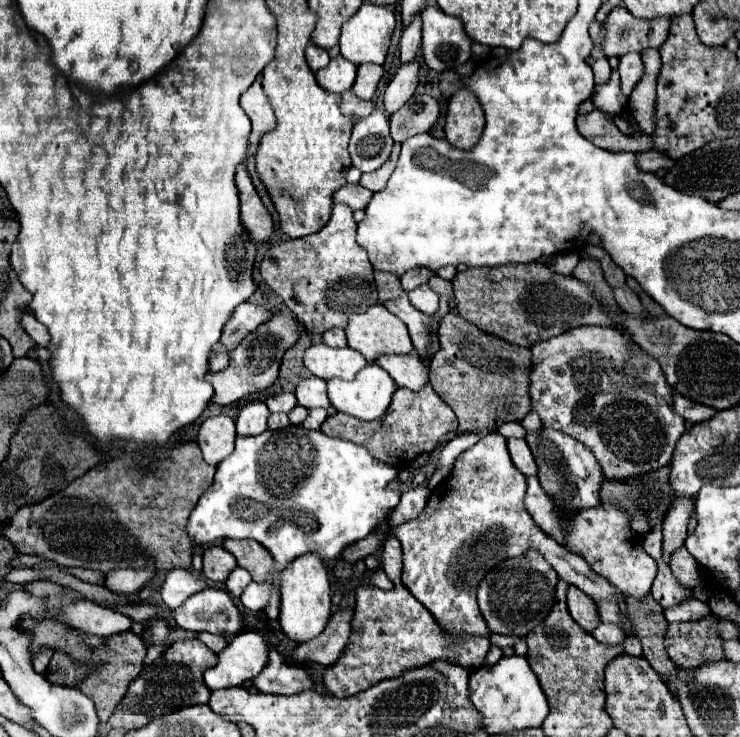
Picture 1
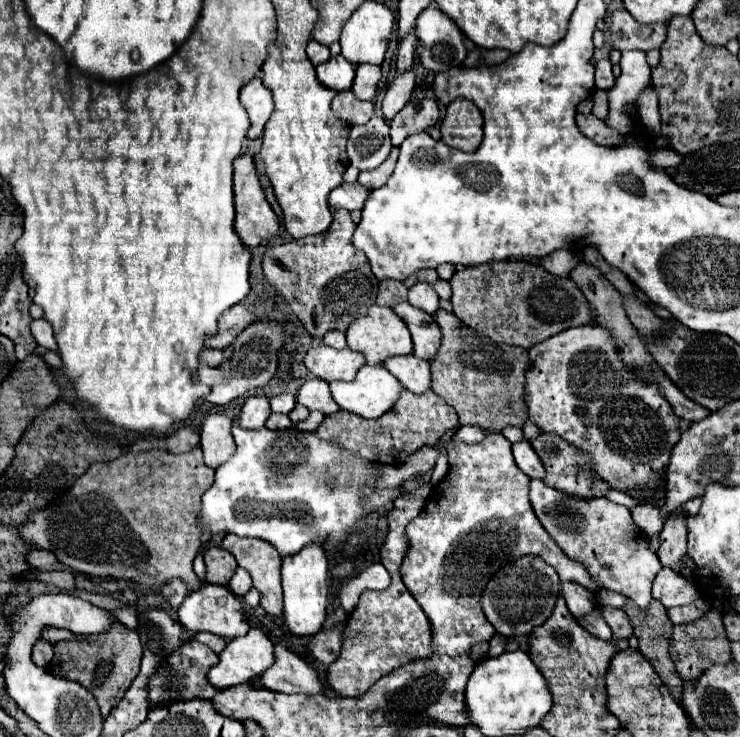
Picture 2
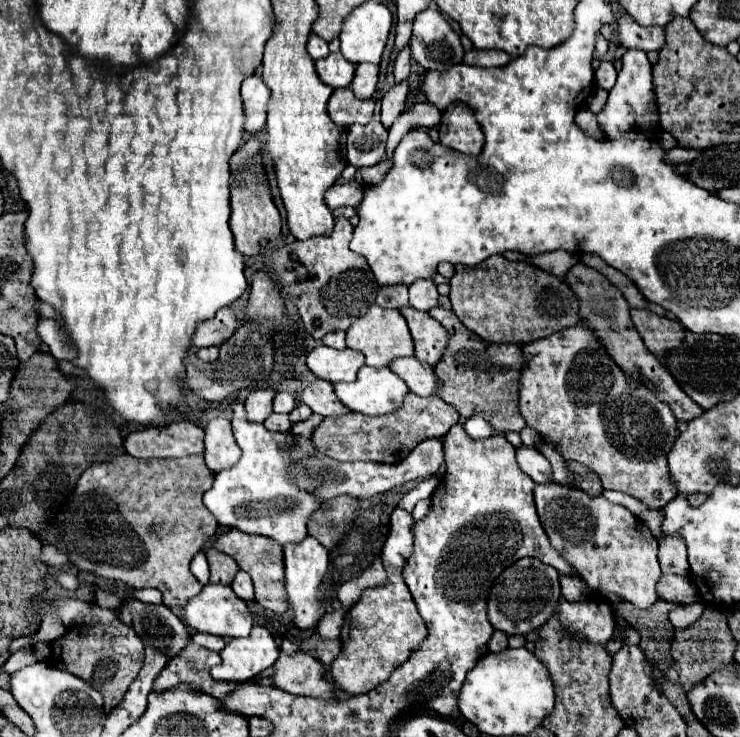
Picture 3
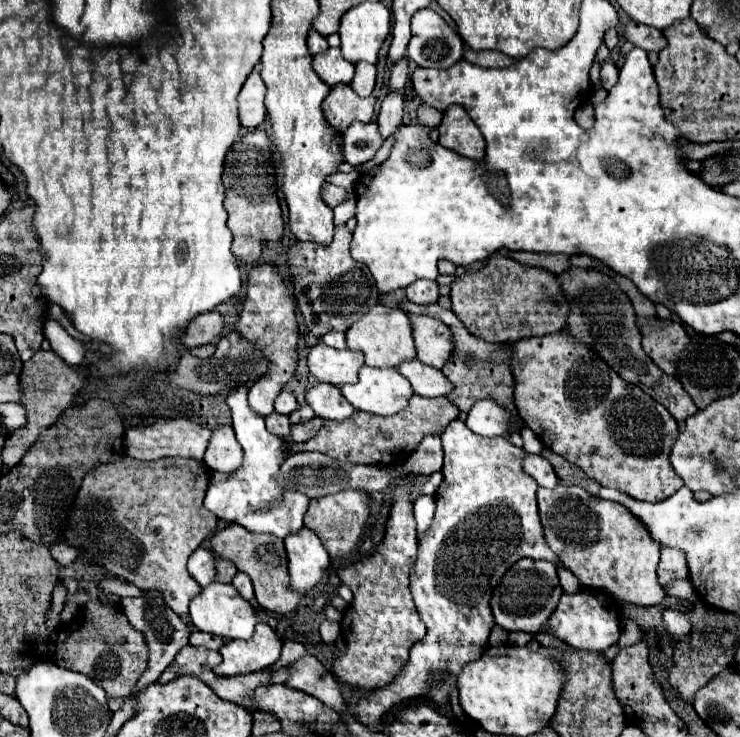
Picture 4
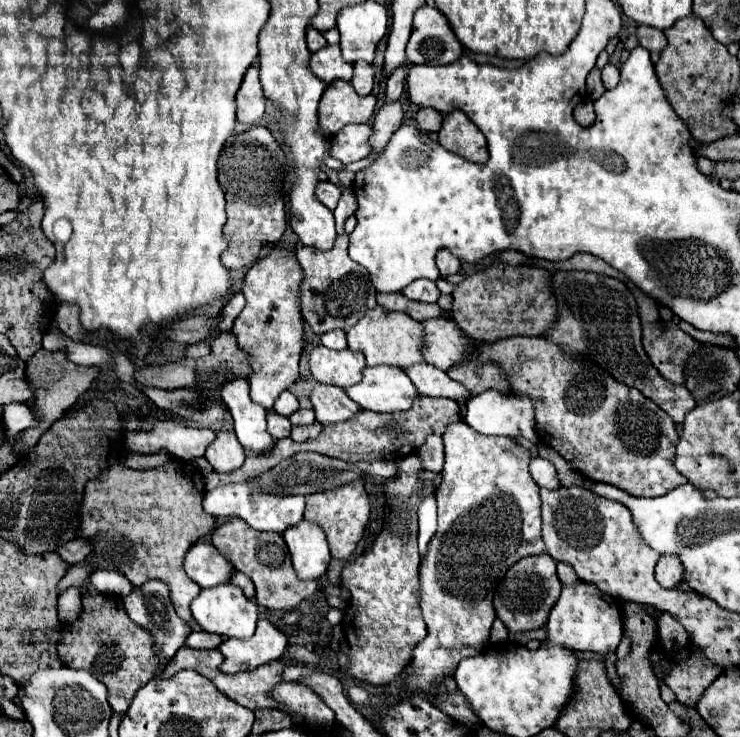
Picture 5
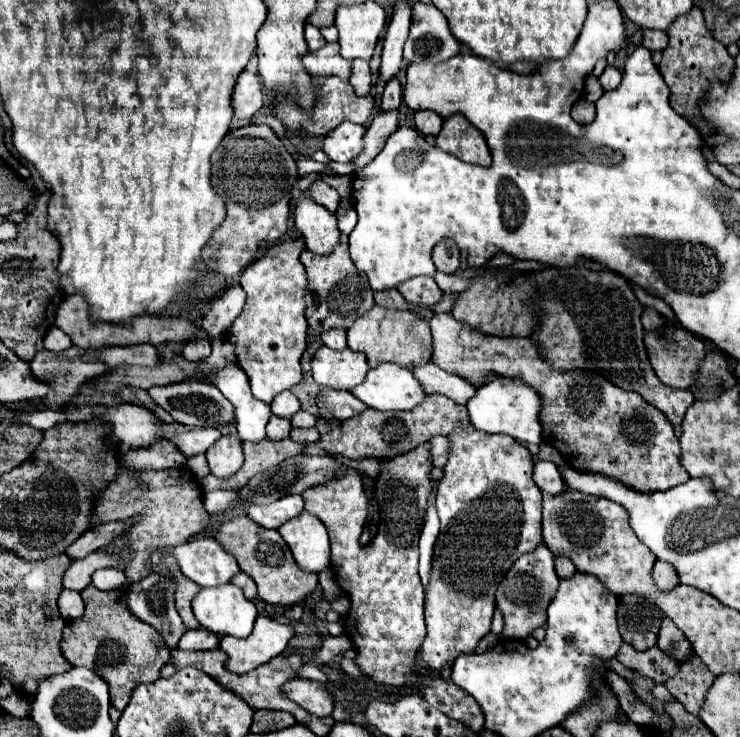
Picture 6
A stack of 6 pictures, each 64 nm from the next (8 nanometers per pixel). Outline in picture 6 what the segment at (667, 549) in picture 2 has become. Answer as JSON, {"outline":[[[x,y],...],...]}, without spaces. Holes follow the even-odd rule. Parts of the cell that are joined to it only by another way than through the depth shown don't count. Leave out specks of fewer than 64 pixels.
{"outline":[[[656,562],[654,564],[654,570],[652,570],[652,576],[654,576],[654,582],[660,590],[672,590],[676,588],[680,582],[678,582],[678,576],[676,576],[676,568],[674,566],[668,566],[668,562]]]}

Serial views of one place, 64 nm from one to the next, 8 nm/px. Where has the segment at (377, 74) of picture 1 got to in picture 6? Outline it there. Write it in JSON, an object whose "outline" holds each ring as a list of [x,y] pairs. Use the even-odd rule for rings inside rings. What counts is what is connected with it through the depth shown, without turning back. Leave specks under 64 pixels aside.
{"outline":[[[354,60],[352,62],[352,76],[350,76],[350,84],[354,86],[354,92],[358,96],[366,96],[370,92],[372,86],[372,72],[366,60]]]}

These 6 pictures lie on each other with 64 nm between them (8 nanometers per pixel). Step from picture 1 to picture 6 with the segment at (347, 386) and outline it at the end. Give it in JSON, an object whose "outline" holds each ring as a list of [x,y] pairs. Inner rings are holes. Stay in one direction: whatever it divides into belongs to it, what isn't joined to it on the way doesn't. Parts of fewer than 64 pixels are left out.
{"outline":[[[398,364],[370,368],[366,380],[350,392],[374,410],[412,410],[426,396],[412,372]]]}

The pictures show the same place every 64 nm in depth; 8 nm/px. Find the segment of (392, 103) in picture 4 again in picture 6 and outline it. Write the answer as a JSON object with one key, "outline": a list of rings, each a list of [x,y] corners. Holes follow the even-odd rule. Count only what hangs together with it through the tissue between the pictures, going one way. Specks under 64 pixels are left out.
{"outline":[[[390,110],[390,112],[378,112],[372,120],[372,124],[368,126],[366,130],[366,136],[364,136],[364,150],[362,154],[352,162],[356,166],[356,170],[364,168],[368,162],[372,162],[378,152],[384,148],[388,136],[392,132],[398,130],[398,110]]]}

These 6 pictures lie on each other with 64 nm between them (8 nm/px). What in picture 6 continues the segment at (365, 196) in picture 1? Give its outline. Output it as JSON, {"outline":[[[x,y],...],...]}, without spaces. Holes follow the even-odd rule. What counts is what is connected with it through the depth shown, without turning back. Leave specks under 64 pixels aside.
{"outline":[[[324,180],[312,182],[312,186],[310,186],[310,196],[312,196],[314,202],[322,204],[322,206],[324,206],[326,210],[330,210],[330,212],[336,212],[338,202],[340,202],[338,192],[336,192],[332,186],[328,186]]]}

